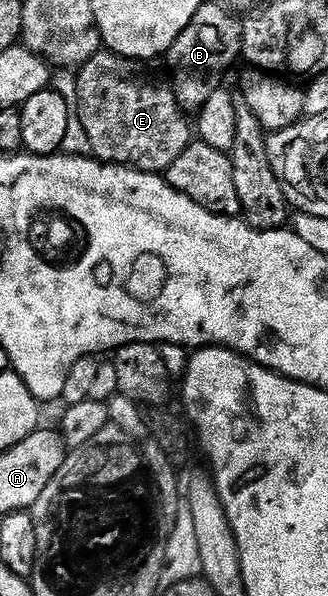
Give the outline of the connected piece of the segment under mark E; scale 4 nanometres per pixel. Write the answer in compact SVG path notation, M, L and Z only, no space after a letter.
M95 53L78 70L73 105L77 110L78 128L79 125L83 128L83 133L91 144L90 152L94 160L109 165L126 165L129 169L139 169L143 173L163 175L169 167L173 167L173 163L177 163L177 159L181 159L181 151L192 148L193 125L192 122L191 125L187 122L188 114L177 103L170 80L164 74L162 77L147 68L151 67L134 59L121 57L118 53Z

